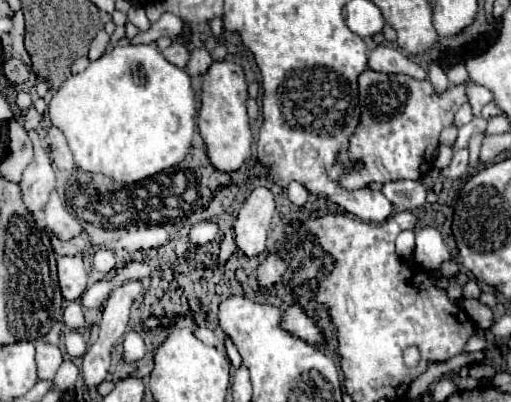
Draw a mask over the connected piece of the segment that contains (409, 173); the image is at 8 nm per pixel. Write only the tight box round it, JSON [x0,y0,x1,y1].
[337,70,467,190]

